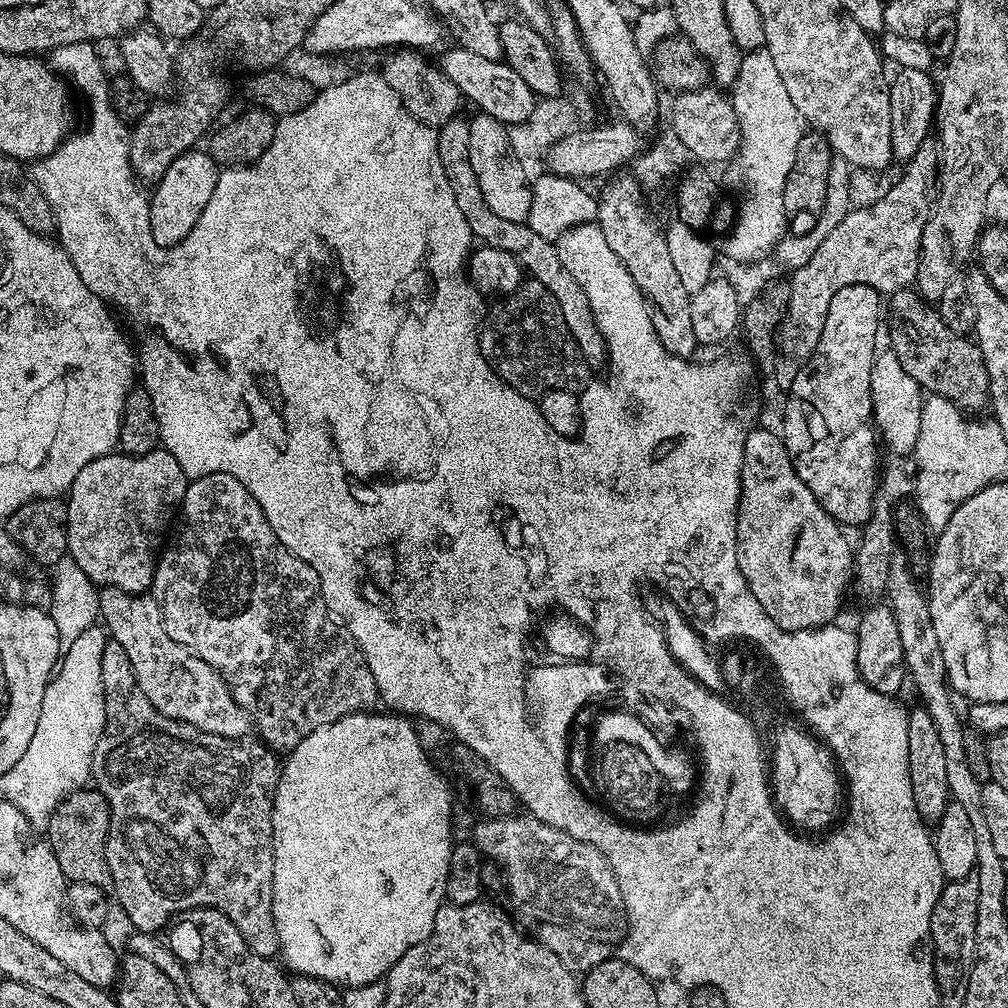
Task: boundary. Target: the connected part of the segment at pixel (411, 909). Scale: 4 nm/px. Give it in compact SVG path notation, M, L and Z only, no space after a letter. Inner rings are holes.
M372 710L355 712L352 716L344 716L338 722L322 726L318 730L314 730L314 734L302 738L302 742L298 742L298 746L294 751L287 753L286 759L283 761L280 769L280 780L276 784L274 810L272 811L272 849L274 850L274 898L272 899L272 917L274 918L274 926L278 930L278 942L280 943L279 955L281 957L284 956L285 961L283 960L283 963L287 965L289 969L292 967L293 969L291 971L293 973L302 976L313 976L319 980L325 980L326 982L343 986L344 988L366 986L375 980L384 980L394 966L394 962L398 962L398 958L402 958L402 954L406 954L406 950L410 946L418 946L418 942L422 942L432 933L434 918L438 914L440 905L445 903L446 900L444 894L446 890L446 876L444 875L444 867L446 866L446 794L444 792L444 784L439 783L438 777L436 777L435 774L430 774L430 770L427 767L427 760L425 760L425 755L423 754L421 733L418 731L417 725L404 714L375 716L376 714L377 713Z

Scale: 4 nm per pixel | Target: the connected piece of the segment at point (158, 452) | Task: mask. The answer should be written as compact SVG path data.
M157 446L154 451L141 456L109 454L94 458L94 462L86 462L86 466L78 470L78 478L74 478L66 493L68 556L97 586L117 592L147 593L156 579L156 561L162 548L160 535L168 519L177 515L189 483L188 475L182 466L178 466L174 454L170 454L163 446Z

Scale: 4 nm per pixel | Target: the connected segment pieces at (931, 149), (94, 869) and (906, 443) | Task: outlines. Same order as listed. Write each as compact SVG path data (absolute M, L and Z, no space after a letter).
M929 138L922 142L922 146L918 146L918 150L914 154L914 158L907 161L903 165L904 173L900 176L900 181L889 190L885 196L880 196L873 202L869 208L859 208L859 206L853 207L846 214L846 218L842 218L842 222L838 222L838 226L834 226L834 230L830 230L830 234L826 234L826 238L822 243L815 245L812 250L811 258L799 267L790 268L781 265L772 264L771 253L762 254L756 257L741 257L732 256L731 254L723 254L722 264L725 264L726 270L722 272L722 278L729 284L728 288L732 289L732 295L736 300L736 321L732 326L732 339L722 345L708 344L702 351L699 351L696 356L696 362L702 368L716 367L716 364L742 364L746 370L744 375L743 387L740 387L739 395L736 396L736 407L733 408L733 416L740 423L740 428L743 429L744 444L748 443L750 434L756 432L763 432L766 429L774 430L776 424L783 421L783 413L787 404L787 394L792 388L794 378L800 372L801 366L811 357L810 351L817 347L816 338L821 338L818 332L822 332L822 329L826 322L827 311L829 310L830 302L833 301L834 294L840 292L843 286L852 285L866 285L870 286L876 292L881 294L891 294L898 292L903 288L911 287L916 281L917 270L920 268L920 243L922 242L922 234L924 233L924 227L928 222L929 216L932 214L934 207L934 197L938 191L938 173L940 171L940 149L935 139Z
M84 786L70 793L56 807L46 829L46 839L54 850L54 858L58 858L65 881L111 885L112 875L106 862L109 818L106 798L92 786Z
M891 350L881 351L872 365L872 411L883 447L885 444L889 453L908 454L915 449L918 430L922 430L924 401L920 384L902 370L898 354Z

